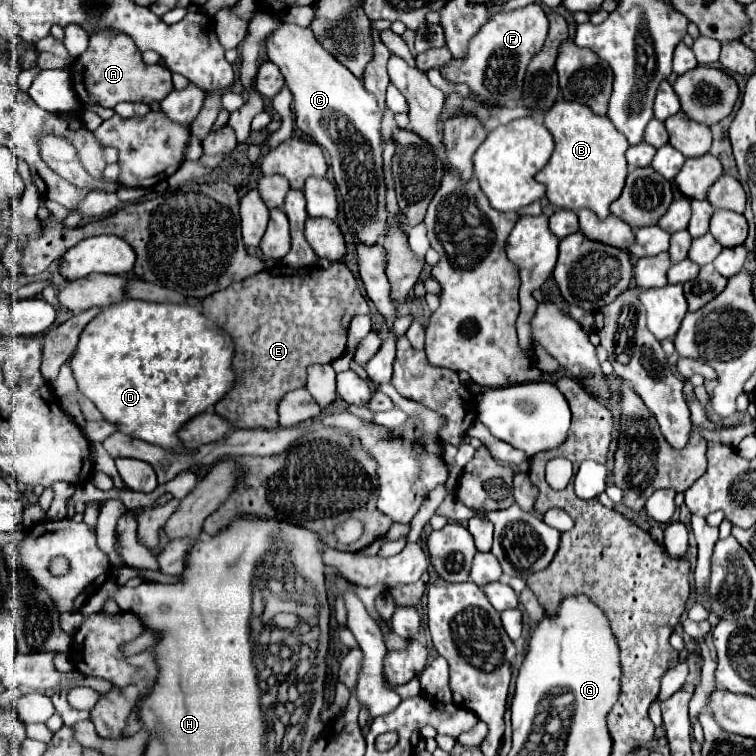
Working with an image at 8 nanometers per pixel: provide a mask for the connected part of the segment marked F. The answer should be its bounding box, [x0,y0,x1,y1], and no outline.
[442,3,548,105]

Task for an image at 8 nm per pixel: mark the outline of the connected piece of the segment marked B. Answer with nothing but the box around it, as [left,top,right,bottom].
[536,101,628,219]

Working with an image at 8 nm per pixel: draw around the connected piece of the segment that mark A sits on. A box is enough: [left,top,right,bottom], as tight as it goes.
[72,31,174,107]

